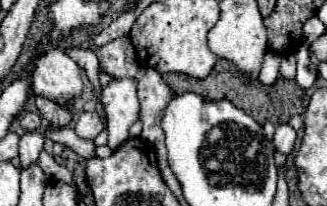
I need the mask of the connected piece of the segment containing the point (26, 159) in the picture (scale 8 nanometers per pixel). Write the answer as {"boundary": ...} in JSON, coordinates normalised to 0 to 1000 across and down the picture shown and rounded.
{"boundary":[[[92,636],[73,646],[61,675],[61,811],[86,811],[86,791],[104,791],[116,752],[135,723],[135,636]]]}

